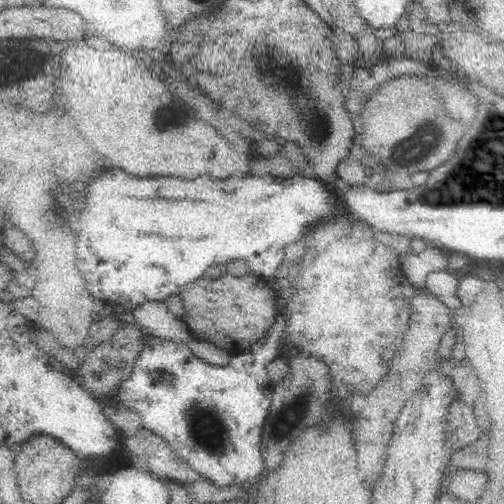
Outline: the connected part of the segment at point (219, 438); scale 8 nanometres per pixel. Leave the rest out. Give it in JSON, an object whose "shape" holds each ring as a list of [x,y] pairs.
{"shape":[[[278,314],[272,328],[266,332],[261,341],[250,346],[248,350],[231,357],[226,366],[209,365],[193,355],[186,343],[166,342],[152,338],[150,344],[144,344],[136,366],[126,382],[118,388],[116,397],[122,400],[134,412],[137,412],[143,428],[161,436],[174,452],[218,489],[236,487],[247,496],[250,488],[264,478],[269,471],[262,455],[262,430],[270,412],[274,382],[267,375],[266,364],[277,359],[278,349],[284,340],[286,317]]]}

